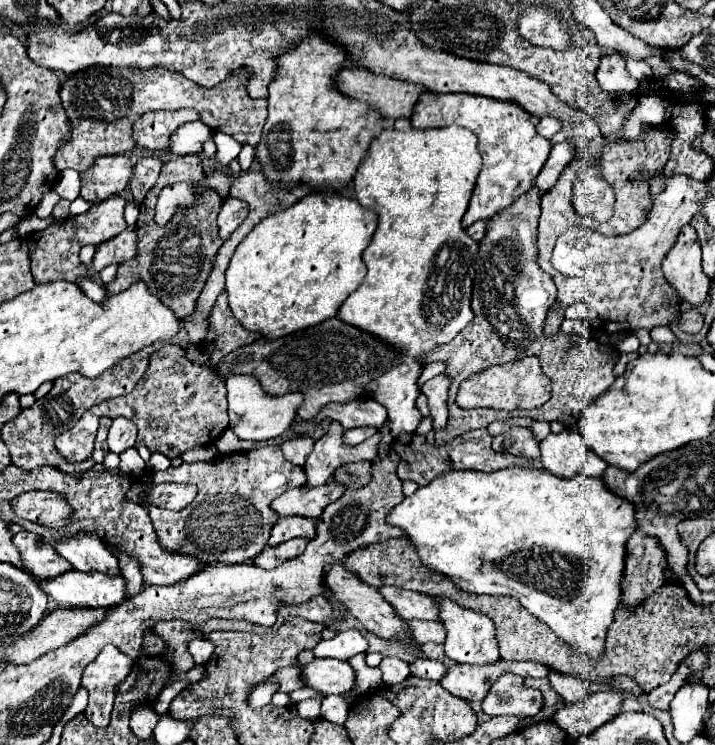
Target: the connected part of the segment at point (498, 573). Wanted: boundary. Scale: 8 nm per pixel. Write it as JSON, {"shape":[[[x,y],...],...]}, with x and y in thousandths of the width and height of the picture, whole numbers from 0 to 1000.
{"shape":[[[705,628],[694,634],[624,634],[621,639],[604,644],[604,650],[585,655],[576,666],[568,666],[545,690],[543,703],[557,706],[568,711],[571,725],[582,733],[582,741],[590,746],[590,754],[599,757],[604,765],[613,765],[615,770],[635,779],[638,787],[643,787],[652,795],[660,797],[710,797],[719,800],[741,824],[752,827],[758,835],[764,835],[789,862],[794,862],[800,870],[834,883],[836,875],[845,875],[845,856],[850,848],[850,838],[856,838],[856,827],[862,813],[867,811],[867,784],[873,773],[873,749],[876,749],[876,728],[890,711],[890,695],[887,695],[887,677],[862,666],[850,658],[842,642],[822,639],[817,634],[806,636],[803,642],[783,642],[769,636],[761,628]]]}

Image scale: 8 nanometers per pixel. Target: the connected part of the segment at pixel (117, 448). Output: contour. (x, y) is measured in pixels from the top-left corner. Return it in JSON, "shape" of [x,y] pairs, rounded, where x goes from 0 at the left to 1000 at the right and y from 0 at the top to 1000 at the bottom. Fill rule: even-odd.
{"shape":[[[159,561],[154,583],[151,583],[154,604],[168,609],[168,607],[185,601],[190,596],[190,583],[193,583],[193,574],[190,574],[190,569],[185,564]]]}

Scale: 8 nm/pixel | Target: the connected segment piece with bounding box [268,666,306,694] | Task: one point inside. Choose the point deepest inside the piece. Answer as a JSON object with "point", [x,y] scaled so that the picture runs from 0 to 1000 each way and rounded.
{"point":[407,911]}

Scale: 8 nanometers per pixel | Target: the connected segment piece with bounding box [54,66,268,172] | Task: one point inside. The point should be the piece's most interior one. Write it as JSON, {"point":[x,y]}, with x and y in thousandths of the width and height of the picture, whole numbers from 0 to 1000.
{"point":[141,137]}

